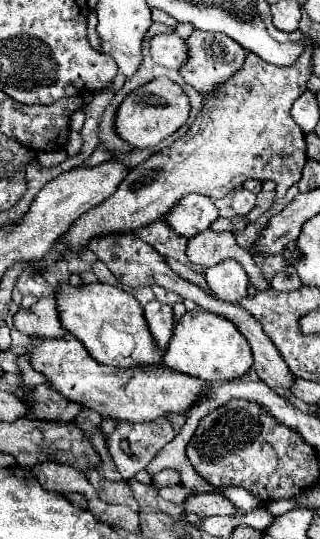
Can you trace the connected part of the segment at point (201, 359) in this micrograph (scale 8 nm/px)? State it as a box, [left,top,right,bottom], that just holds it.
[164,308,252,382]

